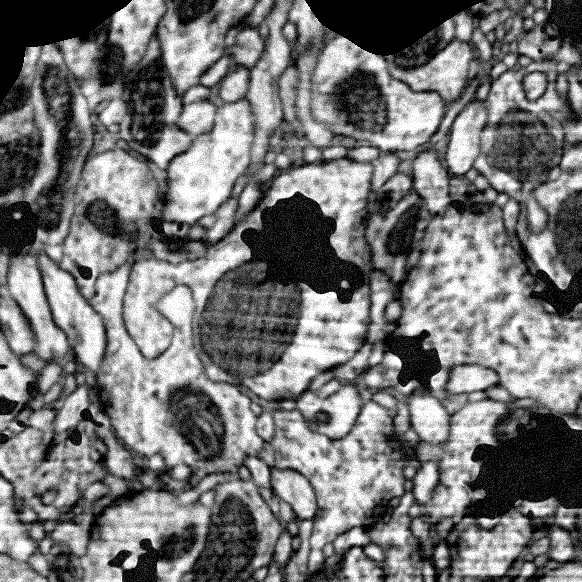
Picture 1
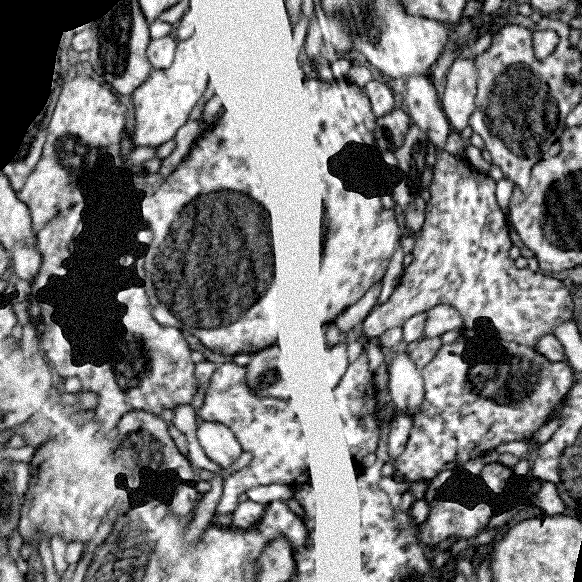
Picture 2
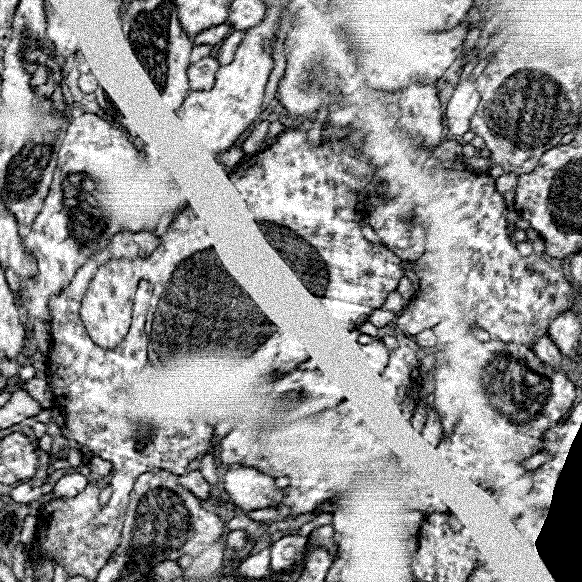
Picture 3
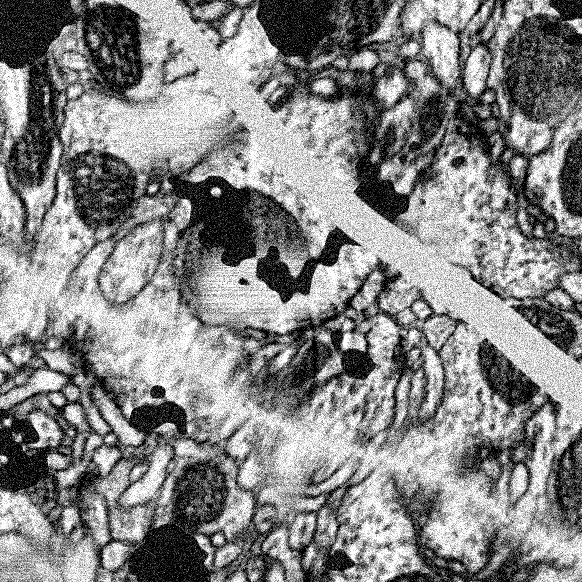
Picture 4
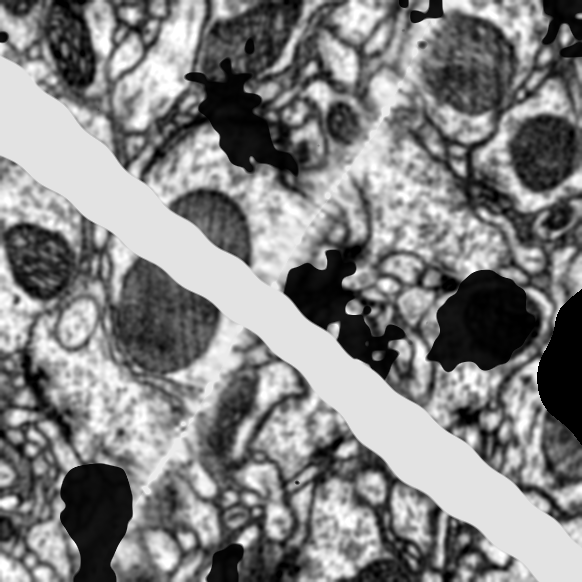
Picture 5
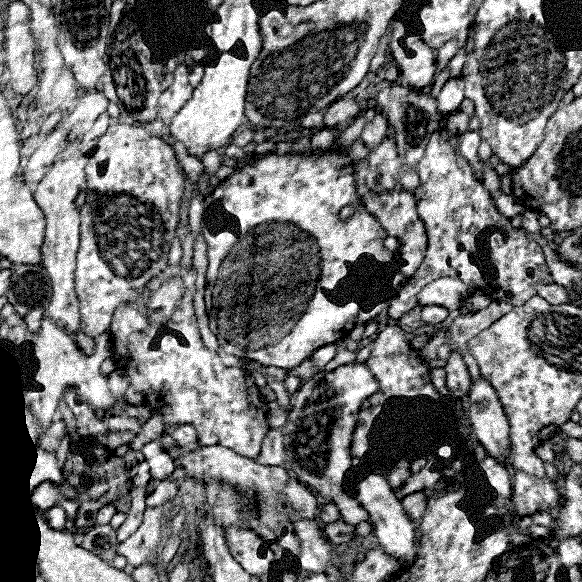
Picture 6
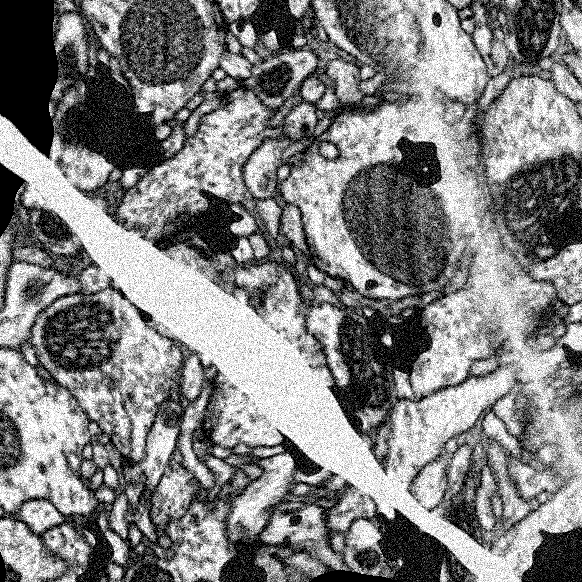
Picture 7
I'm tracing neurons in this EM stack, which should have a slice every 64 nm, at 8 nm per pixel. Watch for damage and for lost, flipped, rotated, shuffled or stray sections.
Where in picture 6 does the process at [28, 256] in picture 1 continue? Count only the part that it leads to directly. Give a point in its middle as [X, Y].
[58, 361]

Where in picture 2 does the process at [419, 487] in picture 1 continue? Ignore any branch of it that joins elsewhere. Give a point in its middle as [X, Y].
[401, 425]

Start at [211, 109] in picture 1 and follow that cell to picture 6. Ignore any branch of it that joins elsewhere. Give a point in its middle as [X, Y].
[172, 100]

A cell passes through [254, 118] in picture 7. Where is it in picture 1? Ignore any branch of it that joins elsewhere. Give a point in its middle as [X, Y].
[472, 303]

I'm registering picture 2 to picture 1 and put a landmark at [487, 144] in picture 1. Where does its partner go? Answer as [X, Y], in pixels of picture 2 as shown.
[488, 100]

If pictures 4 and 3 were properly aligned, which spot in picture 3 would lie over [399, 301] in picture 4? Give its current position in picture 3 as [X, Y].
[418, 320]

